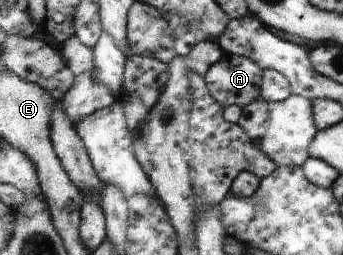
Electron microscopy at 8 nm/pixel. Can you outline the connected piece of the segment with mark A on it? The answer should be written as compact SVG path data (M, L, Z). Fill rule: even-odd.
M225 53L223 58L213 63L204 77L211 96L225 108L237 105L244 107L254 100L261 99L260 86L263 69L254 60L236 54Z

